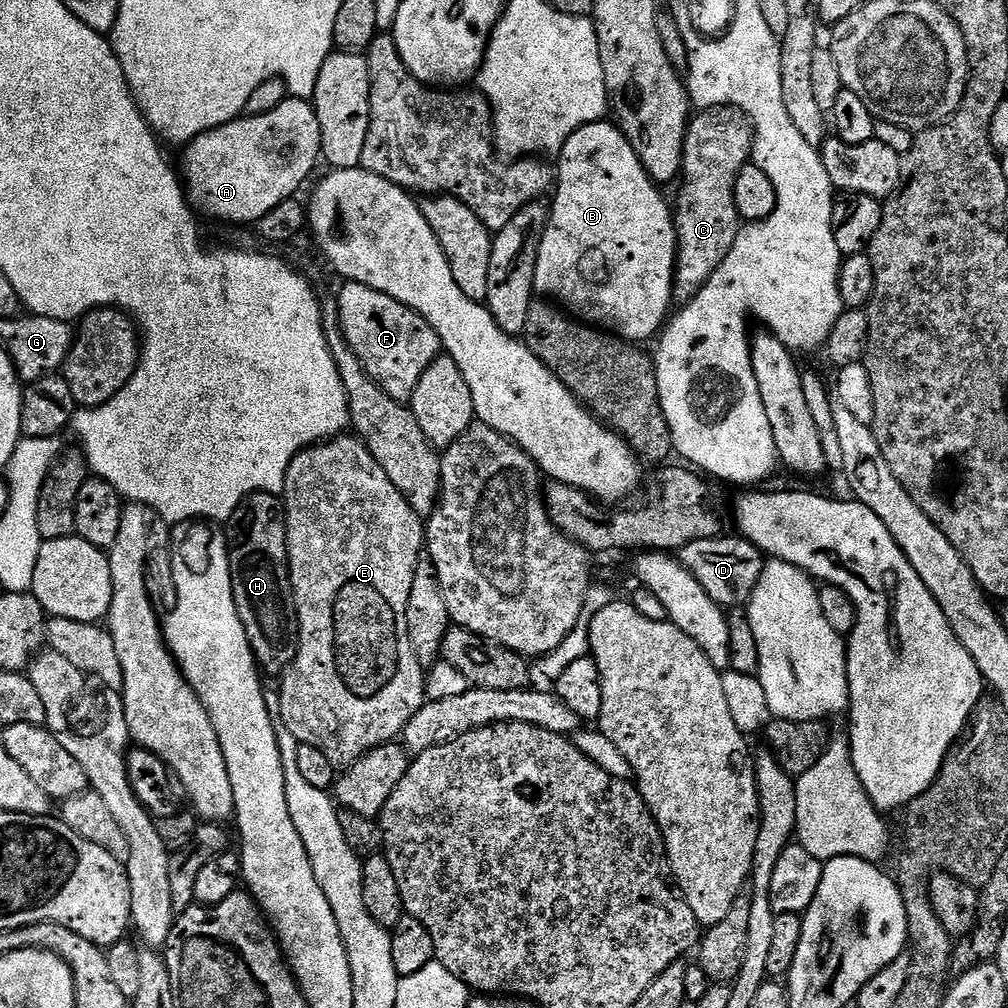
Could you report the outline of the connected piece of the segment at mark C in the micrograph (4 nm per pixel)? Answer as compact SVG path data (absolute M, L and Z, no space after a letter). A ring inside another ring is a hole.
M706 108L697 111L688 121L688 132L684 136L684 185L680 188L676 204L674 200L676 279L672 282L672 299L677 305L689 304L699 294L705 282L718 270L724 256L730 254L734 238L738 238L742 221L734 200L734 182L738 182L738 174L752 159L755 137L748 115L736 108Z

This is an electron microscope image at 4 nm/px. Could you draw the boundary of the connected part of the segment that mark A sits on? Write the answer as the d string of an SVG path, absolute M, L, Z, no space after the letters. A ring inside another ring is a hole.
M289 98L266 114L245 115L194 138L183 152L182 180L193 209L228 224L255 226L274 206L293 199L321 163L316 109L307 99Z

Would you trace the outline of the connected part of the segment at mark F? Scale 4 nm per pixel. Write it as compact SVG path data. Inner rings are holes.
M348 282L343 286L338 311L339 329L344 333L346 342L362 362L366 374L383 392L401 402L411 401L418 378L422 378L422 374L426 374L426 366L441 355L442 345L438 334L426 318L402 306L402 302L365 284Z

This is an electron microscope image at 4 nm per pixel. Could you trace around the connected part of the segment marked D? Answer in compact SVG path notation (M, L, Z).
M721 534L714 538L702 538L698 542L690 542L679 549L680 565L692 575L710 594L715 604L725 610L731 610L747 605L748 599L754 594L754 586L758 586L758 578L762 574L766 557L759 548L739 534Z

